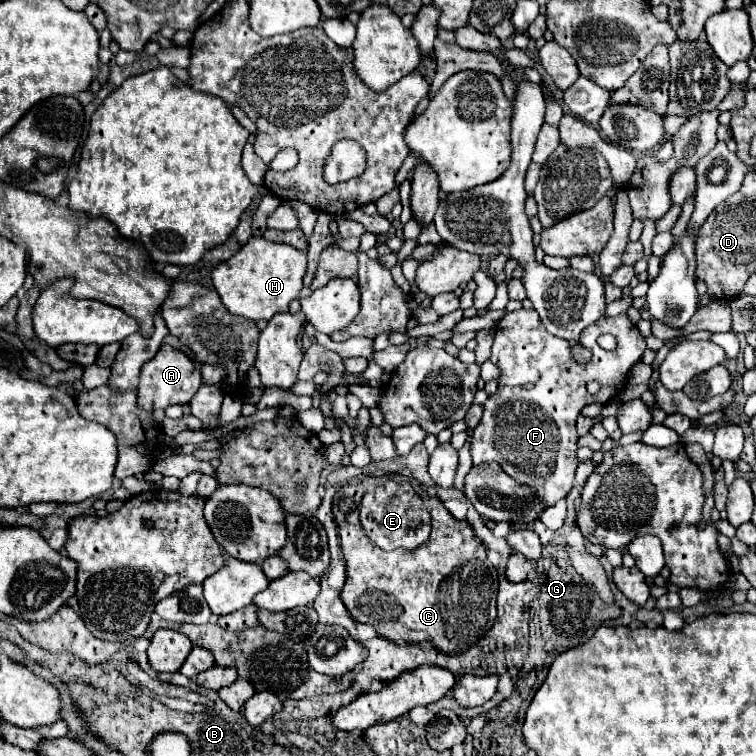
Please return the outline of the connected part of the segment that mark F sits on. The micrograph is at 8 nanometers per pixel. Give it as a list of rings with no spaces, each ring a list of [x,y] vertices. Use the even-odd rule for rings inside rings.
[[[516,310],[508,312],[494,328],[494,346],[490,360],[502,370],[498,392],[484,404],[480,424],[474,428],[470,442],[470,454],[474,464],[498,462],[506,474],[520,484],[528,484],[550,506],[566,498],[578,466],[576,458],[576,418],[588,404],[608,404],[610,398],[628,382],[632,366],[642,358],[646,340],[636,324],[626,314],[616,318],[600,318],[588,326],[580,338],[592,338],[592,360],[586,366],[578,366],[570,360],[568,340],[550,334],[540,322],[538,312]],[[600,334],[612,334],[618,340],[614,352],[606,352],[598,346]],[[598,380],[602,390],[590,394],[586,384]]]

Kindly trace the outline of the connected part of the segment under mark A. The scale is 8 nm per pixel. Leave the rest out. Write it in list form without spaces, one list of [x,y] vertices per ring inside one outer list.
[[[164,344],[158,354],[142,366],[140,386],[138,386],[138,406],[144,410],[164,410],[172,404],[186,404],[200,388],[202,378],[198,366],[188,358],[182,348]]]

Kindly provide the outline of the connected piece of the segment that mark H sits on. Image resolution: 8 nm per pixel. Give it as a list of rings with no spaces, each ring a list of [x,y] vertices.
[[[252,236],[230,260],[212,270],[212,284],[224,306],[250,320],[270,320],[278,312],[288,312],[288,304],[298,298],[306,274],[306,254],[294,246]]]

